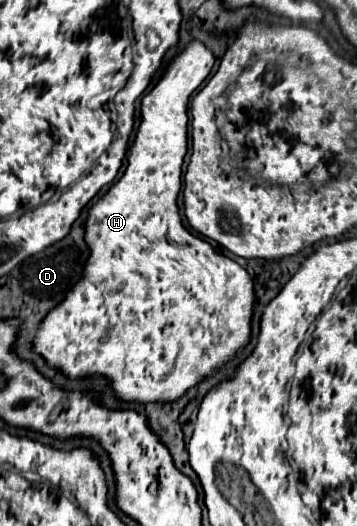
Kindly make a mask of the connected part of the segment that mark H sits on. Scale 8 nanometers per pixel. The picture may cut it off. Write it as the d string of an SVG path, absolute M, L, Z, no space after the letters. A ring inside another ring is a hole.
M190 40L184 50L180 50L166 66L152 90L148 90L142 98L142 110L140 110L140 126L136 130L136 138L132 142L132 148L128 152L128 166L122 174L122 178L108 188L108 192L88 210L88 216L84 220L84 240L90 248L88 262L84 264L84 274L80 276L80 282L72 286L72 290L66 294L64 302L56 304L40 322L36 328L36 338L32 340L32 350L40 354L46 364L54 370L60 370L66 378L70 380L82 380L88 376L104 376L110 382L110 388L114 390L114 396L124 402L138 402L138 404L148 404L148 402L176 402L180 400L190 388L194 388L198 382L202 382L206 376L210 376L214 370L222 370L230 360L238 356L238 352L250 342L250 322L254 314L254 290L252 290L252 278L248 278L248 272L234 260L226 258L224 254L218 254L208 242L196 238L190 234L180 220L178 204L176 198L180 194L180 176L182 176L182 160L186 154L186 136L188 136L188 98L190 94L202 84L202 80L210 74L210 68L214 64L214 54L204 46L202 40Z

